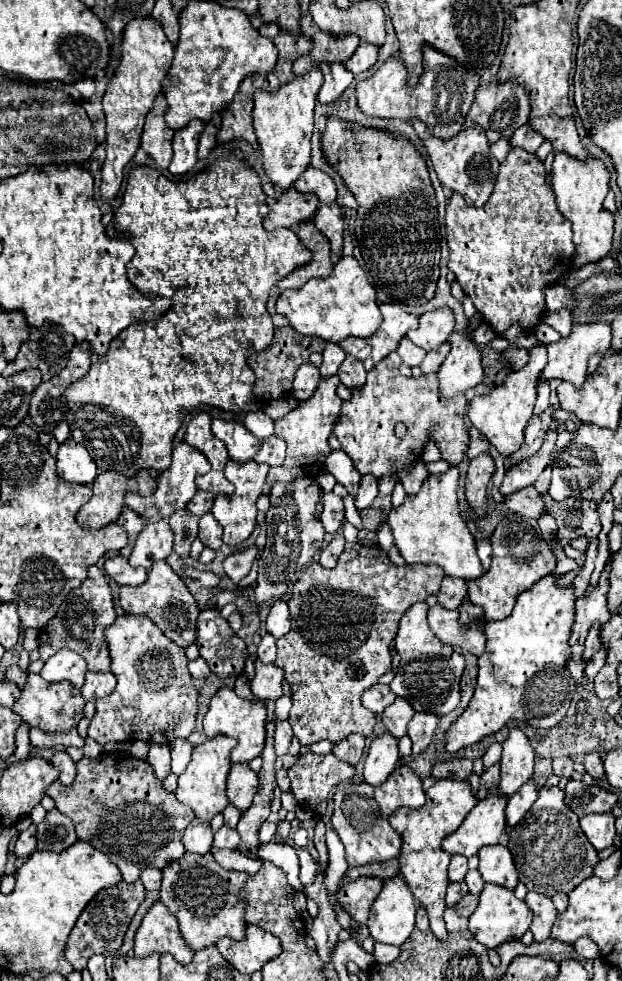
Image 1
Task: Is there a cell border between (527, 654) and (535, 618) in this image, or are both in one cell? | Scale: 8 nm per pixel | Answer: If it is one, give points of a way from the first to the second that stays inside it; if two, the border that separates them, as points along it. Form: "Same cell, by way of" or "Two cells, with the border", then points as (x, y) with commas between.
Same cell, by way of (532, 645)

